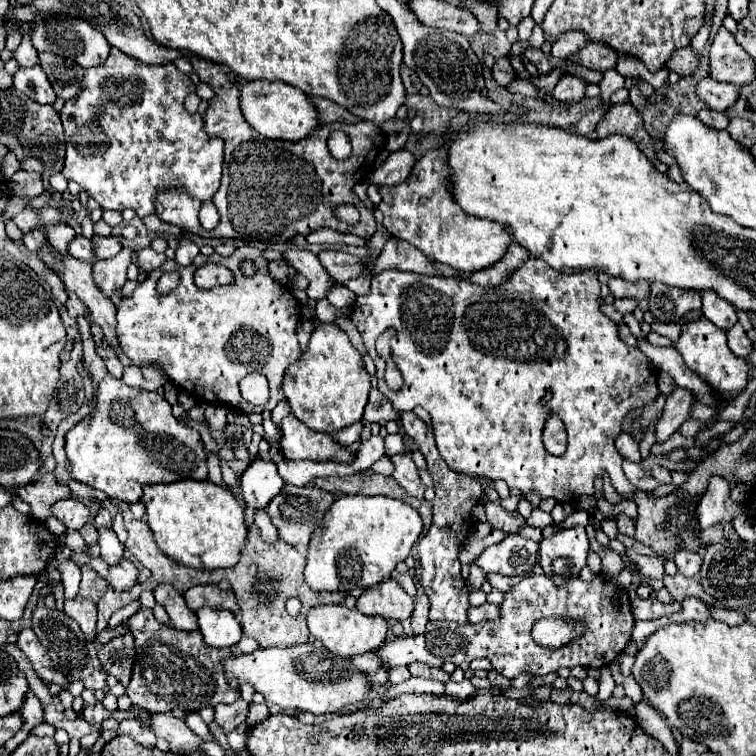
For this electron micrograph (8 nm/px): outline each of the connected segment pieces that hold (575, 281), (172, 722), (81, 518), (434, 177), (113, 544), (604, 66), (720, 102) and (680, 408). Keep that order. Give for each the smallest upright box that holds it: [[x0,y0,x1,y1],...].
[[352,256,658,506],[150,712,204,754],[52,498,90,530],[378,146,512,272],[98,528,124,562],[566,42,618,72],[696,76,738,112],[654,384,694,442]]

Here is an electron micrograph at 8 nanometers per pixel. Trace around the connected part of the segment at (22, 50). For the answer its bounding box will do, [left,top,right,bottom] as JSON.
[14,34,38,66]

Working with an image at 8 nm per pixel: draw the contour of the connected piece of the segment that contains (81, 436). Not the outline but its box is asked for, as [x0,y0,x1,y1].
[64,318,206,504]

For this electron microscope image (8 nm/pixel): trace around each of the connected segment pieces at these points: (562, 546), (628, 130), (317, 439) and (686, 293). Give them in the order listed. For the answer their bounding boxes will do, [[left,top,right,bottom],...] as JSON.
[[540,526,590,586],[596,102,652,148],[280,416,356,464],[650,282,700,322]]

